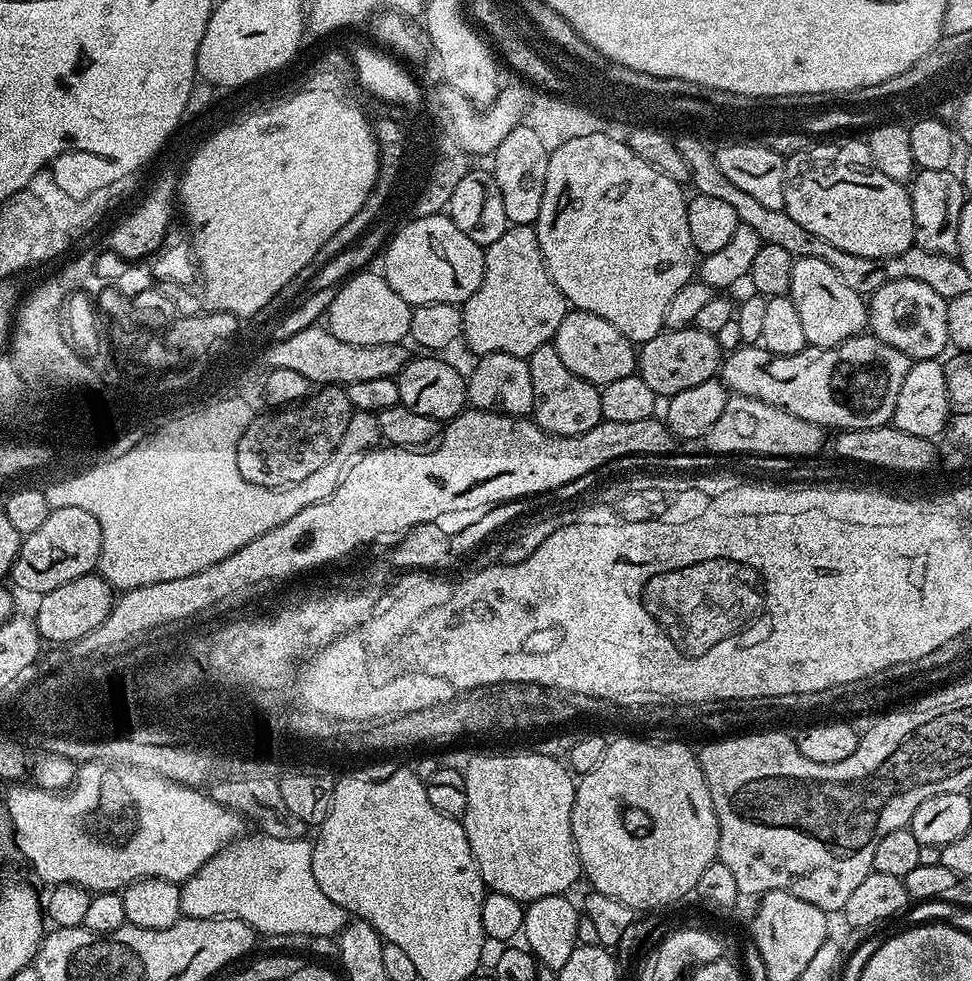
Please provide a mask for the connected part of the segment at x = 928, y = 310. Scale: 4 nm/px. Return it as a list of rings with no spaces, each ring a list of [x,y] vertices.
[[[910,278],[888,280],[872,293],[867,306],[871,335],[886,342],[886,346],[894,346],[894,350],[902,350],[909,361],[934,360],[945,355],[944,347],[947,349],[950,344],[946,322],[948,301],[926,286],[926,282]]]

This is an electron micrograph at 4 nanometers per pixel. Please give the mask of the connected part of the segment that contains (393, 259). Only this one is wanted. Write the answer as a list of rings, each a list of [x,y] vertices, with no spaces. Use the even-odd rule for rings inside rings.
[[[447,214],[408,218],[393,236],[391,233],[383,256],[385,282],[398,298],[413,306],[434,302],[462,306],[482,286],[484,248],[466,238]]]

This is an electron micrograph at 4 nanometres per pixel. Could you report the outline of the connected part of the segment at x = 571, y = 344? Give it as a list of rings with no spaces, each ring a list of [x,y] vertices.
[[[568,311],[566,318],[562,318],[562,326],[558,326],[554,343],[562,363],[574,370],[578,378],[586,378],[586,382],[597,386],[618,382],[618,378],[633,375],[638,368],[638,352],[632,341],[610,326],[606,318],[598,318],[598,314]]]

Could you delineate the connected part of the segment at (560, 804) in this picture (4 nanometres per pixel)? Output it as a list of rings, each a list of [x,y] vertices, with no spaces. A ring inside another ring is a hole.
[[[533,750],[508,752],[505,756],[476,756],[468,765],[463,765],[462,771],[466,782],[466,810],[462,823],[485,889],[507,894],[521,902],[565,895],[569,891],[567,888],[582,876],[580,855],[576,852],[572,833],[577,785],[573,773],[559,759],[543,757]]]

